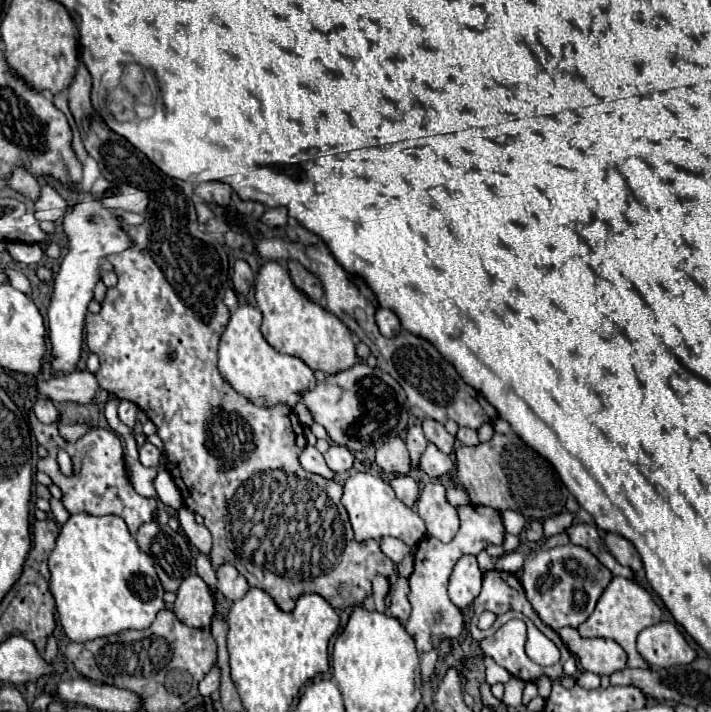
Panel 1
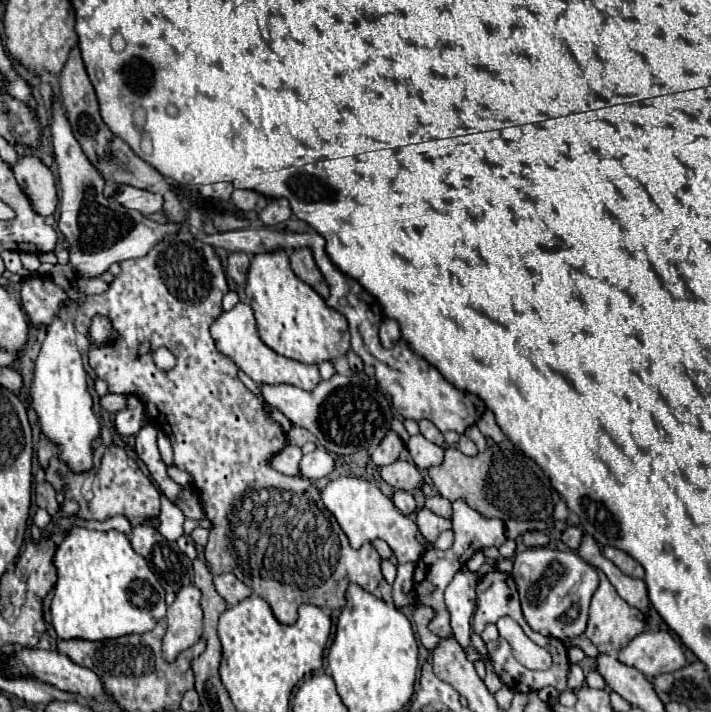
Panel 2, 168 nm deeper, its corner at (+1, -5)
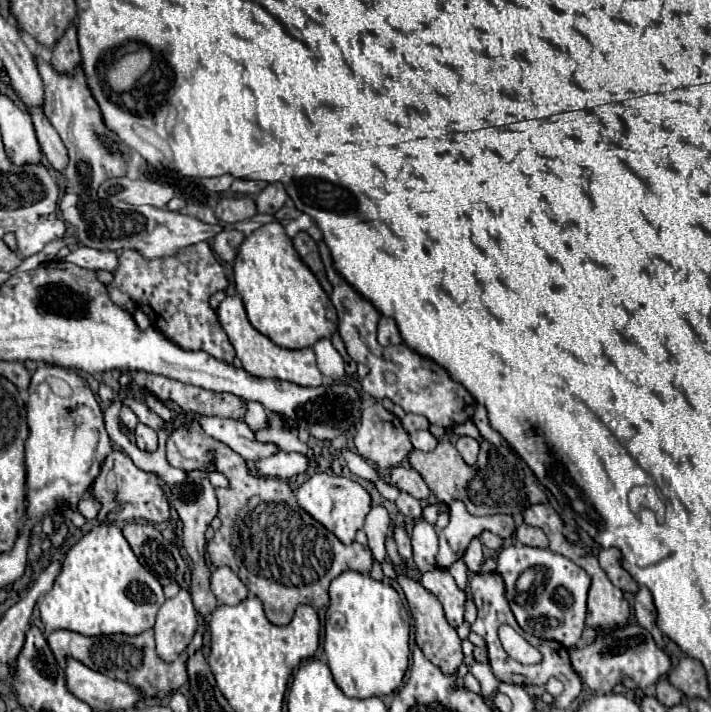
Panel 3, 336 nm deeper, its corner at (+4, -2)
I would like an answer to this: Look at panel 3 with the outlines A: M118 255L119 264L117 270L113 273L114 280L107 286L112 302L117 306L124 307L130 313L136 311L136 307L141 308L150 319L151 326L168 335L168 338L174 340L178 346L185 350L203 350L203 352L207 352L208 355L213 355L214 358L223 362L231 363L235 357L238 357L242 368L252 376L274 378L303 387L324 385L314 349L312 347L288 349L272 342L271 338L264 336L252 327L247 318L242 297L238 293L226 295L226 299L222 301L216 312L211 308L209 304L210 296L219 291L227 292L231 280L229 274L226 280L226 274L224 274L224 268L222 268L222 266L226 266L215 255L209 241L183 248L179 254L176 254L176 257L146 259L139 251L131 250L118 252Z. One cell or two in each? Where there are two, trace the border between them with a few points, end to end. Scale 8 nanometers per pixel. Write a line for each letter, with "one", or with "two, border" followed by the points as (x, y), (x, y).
A: two, border (216, 312), (217, 320), (227, 336), (235, 356)

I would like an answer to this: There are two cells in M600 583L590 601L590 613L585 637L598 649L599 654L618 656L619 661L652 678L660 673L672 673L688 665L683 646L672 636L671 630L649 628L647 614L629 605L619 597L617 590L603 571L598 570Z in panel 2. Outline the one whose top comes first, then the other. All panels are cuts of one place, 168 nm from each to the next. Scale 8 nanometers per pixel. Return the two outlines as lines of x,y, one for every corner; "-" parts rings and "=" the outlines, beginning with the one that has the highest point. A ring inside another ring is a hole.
598,570
598,575
600,583
590,601
590,613
584,635
597,647
599,654
616,656
636,635
649,629
650,624
647,614
642,609
629,605
619,597
617,590
603,571
=
649,628
636,635
628,645
617,653
619,661
639,670
645,677
652,678
660,673
672,673
688,665
682,644
674,639
671,630

